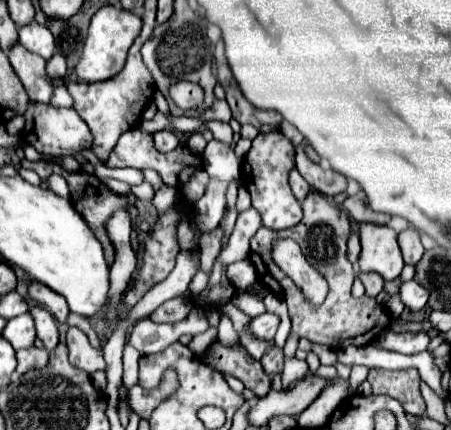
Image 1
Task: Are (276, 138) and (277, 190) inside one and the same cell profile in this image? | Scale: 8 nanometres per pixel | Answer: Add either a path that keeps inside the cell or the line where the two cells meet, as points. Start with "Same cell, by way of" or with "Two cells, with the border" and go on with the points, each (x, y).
Same cell, by way of (265, 154), (271, 183)

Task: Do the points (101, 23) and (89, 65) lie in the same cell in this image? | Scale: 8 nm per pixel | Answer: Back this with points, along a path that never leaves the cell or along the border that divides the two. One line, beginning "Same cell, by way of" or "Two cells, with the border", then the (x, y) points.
Same cell, by way of (97, 44)

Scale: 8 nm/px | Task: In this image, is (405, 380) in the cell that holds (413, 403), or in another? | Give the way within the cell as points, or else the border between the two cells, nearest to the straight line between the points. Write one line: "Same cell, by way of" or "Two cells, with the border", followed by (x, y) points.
Same cell, by way of (408, 392)

